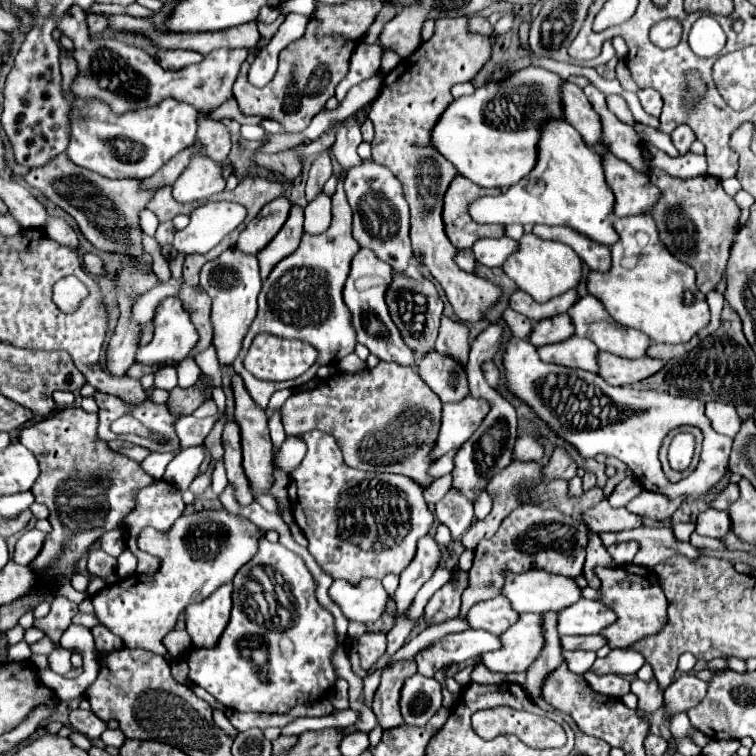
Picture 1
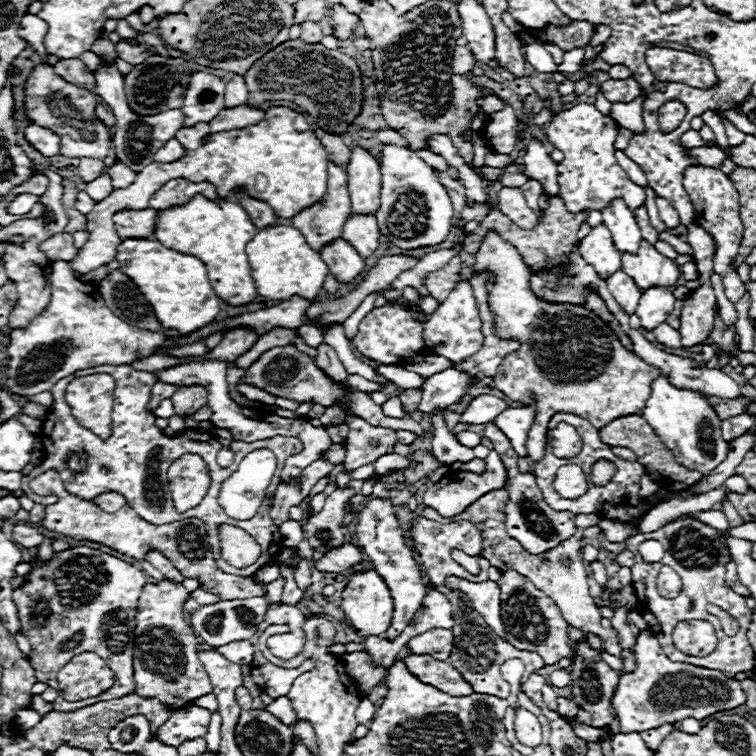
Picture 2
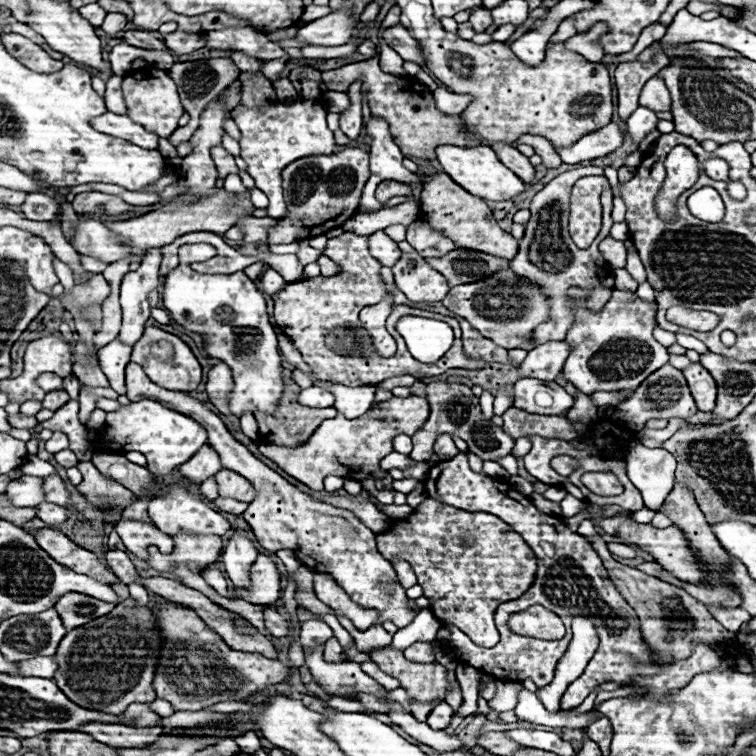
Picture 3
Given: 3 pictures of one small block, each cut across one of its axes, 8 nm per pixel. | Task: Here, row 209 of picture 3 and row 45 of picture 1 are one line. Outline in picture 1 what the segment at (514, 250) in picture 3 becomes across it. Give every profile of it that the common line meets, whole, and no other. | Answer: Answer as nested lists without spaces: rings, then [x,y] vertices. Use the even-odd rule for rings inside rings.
[[[468,16],[436,20],[434,36],[428,42],[420,44],[416,52],[404,58],[402,64],[398,64],[396,70],[384,78],[380,96],[372,102],[368,114],[376,130],[372,140],[372,160],[394,172],[404,188],[404,198],[410,206],[410,238],[414,254],[424,254],[424,266],[444,288],[456,318],[464,322],[478,322],[484,316],[486,308],[498,300],[500,288],[474,274],[462,272],[452,260],[456,248],[450,244],[444,232],[442,196],[448,190],[448,184],[454,180],[456,170],[444,156],[428,146],[428,140],[438,116],[452,102],[450,88],[458,82],[470,82],[488,58],[490,40],[478,32],[470,32]]]

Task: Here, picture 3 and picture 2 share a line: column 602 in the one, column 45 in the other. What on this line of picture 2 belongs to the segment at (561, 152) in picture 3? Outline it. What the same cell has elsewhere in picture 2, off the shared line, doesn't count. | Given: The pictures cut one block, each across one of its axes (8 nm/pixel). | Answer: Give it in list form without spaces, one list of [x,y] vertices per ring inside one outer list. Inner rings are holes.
[[[32,124],[26,128],[24,136],[36,150],[40,150],[42,156],[56,156],[60,150],[60,136],[50,128]]]

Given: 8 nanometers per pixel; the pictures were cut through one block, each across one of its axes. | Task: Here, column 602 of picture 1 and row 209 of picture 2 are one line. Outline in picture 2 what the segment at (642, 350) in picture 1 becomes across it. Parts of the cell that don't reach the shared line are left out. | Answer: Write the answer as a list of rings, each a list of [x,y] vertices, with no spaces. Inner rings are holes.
[[[328,164],[328,190],[320,204],[306,208],[292,218],[292,226],[300,228],[310,248],[320,252],[326,244],[342,236],[342,228],[350,216],[350,196],[346,190],[346,170]]]

